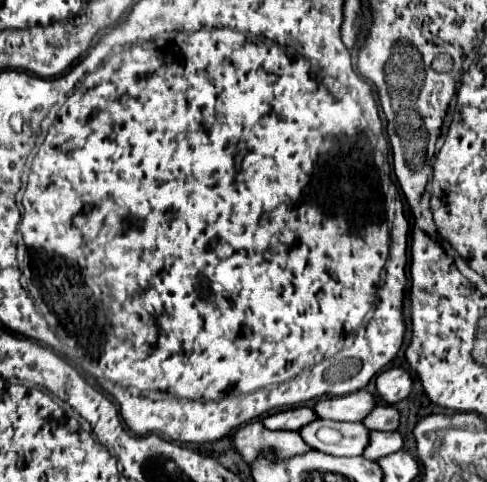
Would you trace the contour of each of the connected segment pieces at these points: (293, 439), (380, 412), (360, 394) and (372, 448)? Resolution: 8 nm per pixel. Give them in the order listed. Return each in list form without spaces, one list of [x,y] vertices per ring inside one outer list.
[[[258,420],[238,428],[232,436],[232,446],[242,456],[244,462],[252,462],[258,452],[264,452],[274,458],[288,458],[310,450],[310,446],[304,444],[298,432],[290,430],[272,432],[266,430]]]
[[[378,404],[366,420],[362,420],[370,430],[396,430],[398,428],[398,410],[388,404]]]
[[[358,390],[346,396],[318,400],[314,406],[314,412],[318,418],[360,422],[372,408],[374,408],[374,396],[368,394],[366,390]]]
[[[370,432],[370,444],[366,446],[366,452],[362,452],[362,456],[368,460],[378,460],[392,452],[398,452],[400,448],[402,436],[398,432]]]

